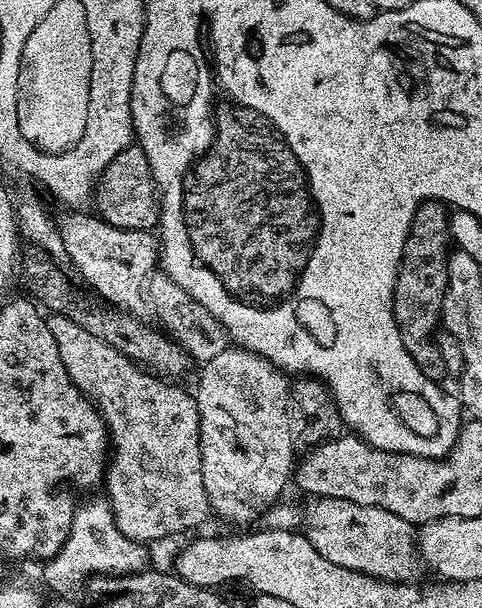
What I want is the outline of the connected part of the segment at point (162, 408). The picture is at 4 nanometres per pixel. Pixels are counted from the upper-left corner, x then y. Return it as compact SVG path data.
M49 313L47 315L48 327L54 336L54 344L58 344L58 356L62 356L62 364L66 364L66 372L74 384L82 393L88 397L88 401L96 407L104 416L104 423L108 426L108 436L111 442L110 457L106 467L106 499L113 508L113 520L115 525L119 527L122 533L130 538L137 540L143 544L151 544L155 538L168 538L171 534L180 534L183 530L192 530L195 526L200 526L210 517L210 509L208 505L208 496L206 489L203 488L202 482L202 452L200 451L200 428L199 428L199 409L196 407L195 397L191 393L188 394L180 387L180 384L169 384L165 379L139 367L135 362L130 361L122 352L118 352L114 348L110 348L110 344L106 344L102 340L98 340L98 336L94 336L90 332L86 332L86 328L82 328L82 324L78 324L73 318L67 318L65 314Z

